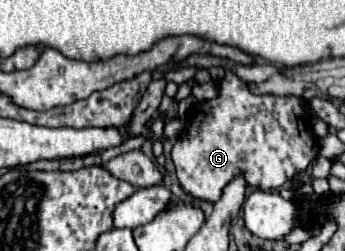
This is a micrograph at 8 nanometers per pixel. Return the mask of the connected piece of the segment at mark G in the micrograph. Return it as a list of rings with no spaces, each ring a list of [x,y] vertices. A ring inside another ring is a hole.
[[[225,71],[223,79],[217,81],[217,97],[211,101],[205,101],[195,109],[195,113],[189,119],[189,125],[185,133],[177,139],[173,145],[171,157],[177,169],[177,179],[181,187],[205,201],[219,201],[225,185],[233,181],[237,175],[243,175],[247,185],[261,189],[261,191],[275,191],[283,187],[285,183],[297,179],[307,171],[307,167],[315,161],[319,145],[311,129],[309,111],[301,97],[279,97],[279,95],[255,95],[251,89],[241,81],[233,71]]]

